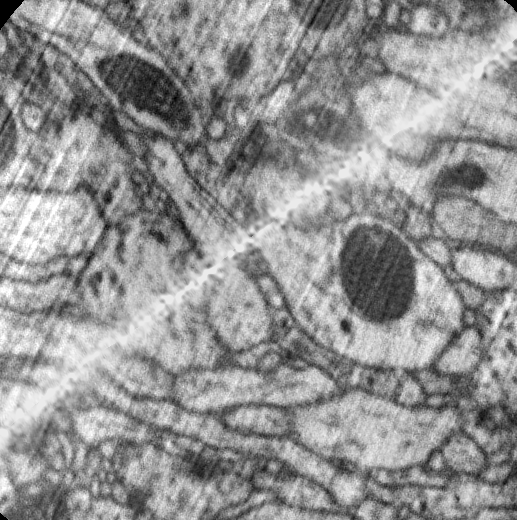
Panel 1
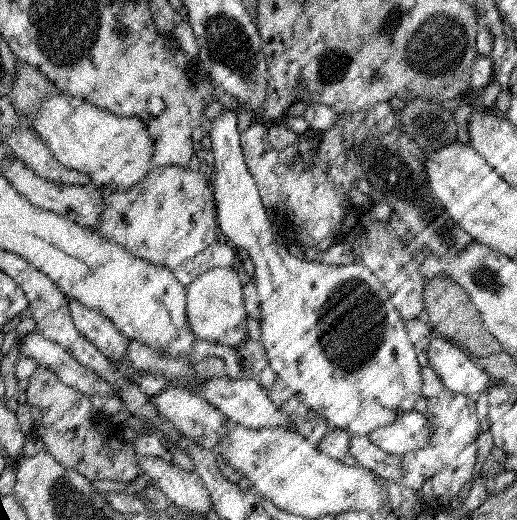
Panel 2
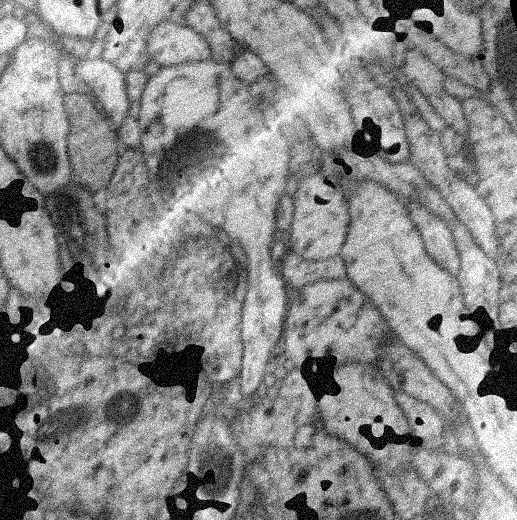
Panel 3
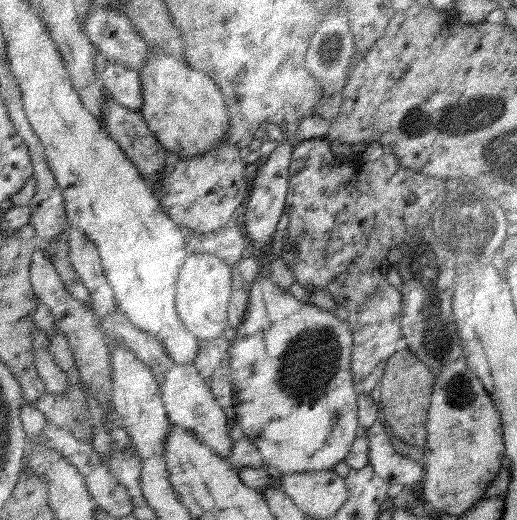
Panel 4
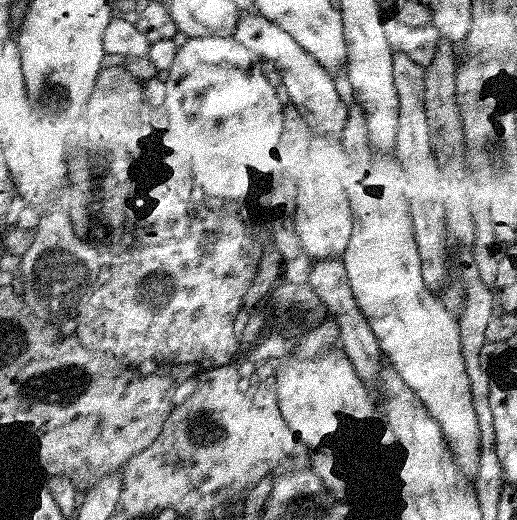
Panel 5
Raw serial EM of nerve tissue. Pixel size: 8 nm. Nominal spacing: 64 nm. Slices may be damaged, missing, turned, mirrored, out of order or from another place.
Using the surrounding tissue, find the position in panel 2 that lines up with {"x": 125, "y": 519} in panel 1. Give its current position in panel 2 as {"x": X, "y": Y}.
{"x": 20, "y": 442}

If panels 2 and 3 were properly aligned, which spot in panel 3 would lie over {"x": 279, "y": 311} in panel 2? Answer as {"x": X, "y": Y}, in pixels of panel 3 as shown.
{"x": 265, "y": 199}

